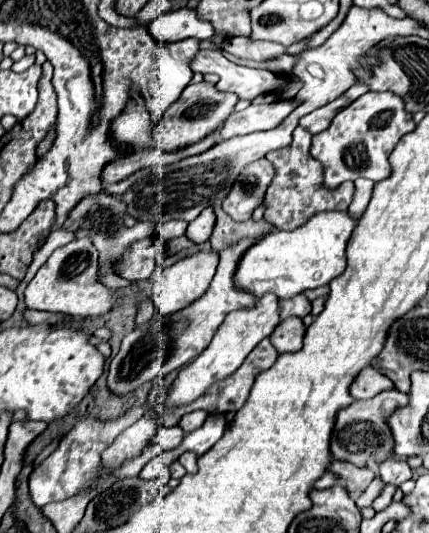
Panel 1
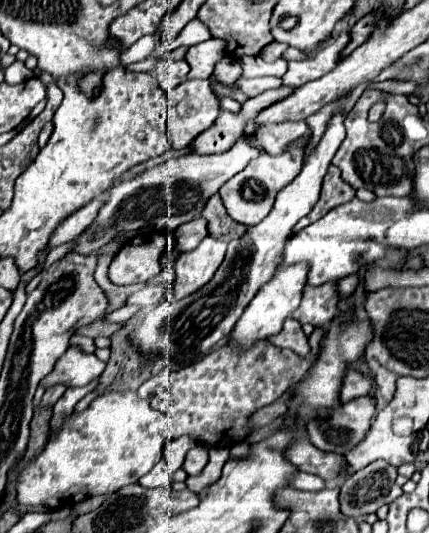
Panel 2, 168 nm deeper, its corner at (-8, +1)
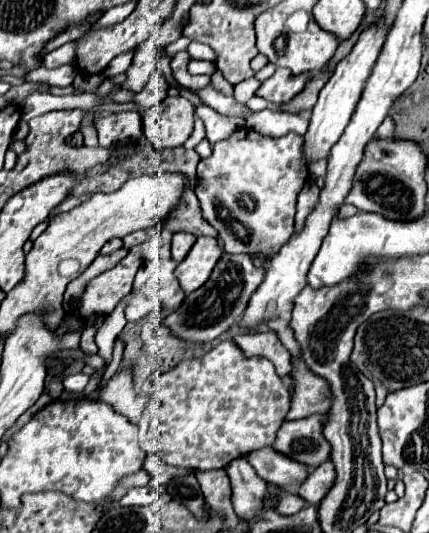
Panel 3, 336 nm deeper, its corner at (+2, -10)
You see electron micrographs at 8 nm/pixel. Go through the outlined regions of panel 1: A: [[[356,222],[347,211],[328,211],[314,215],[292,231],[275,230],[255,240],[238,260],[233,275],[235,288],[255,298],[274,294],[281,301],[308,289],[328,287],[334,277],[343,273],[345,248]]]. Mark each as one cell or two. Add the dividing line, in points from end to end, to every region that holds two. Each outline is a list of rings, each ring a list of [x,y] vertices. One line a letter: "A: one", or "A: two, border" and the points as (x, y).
A: one

